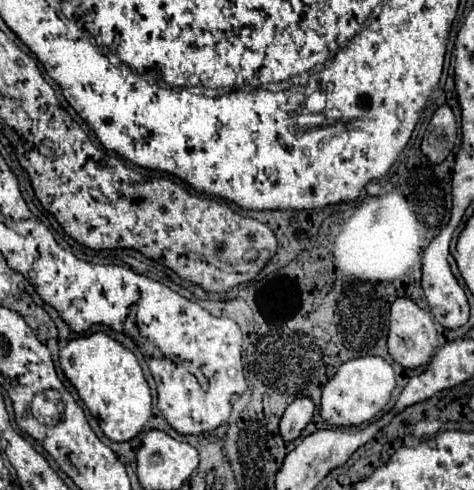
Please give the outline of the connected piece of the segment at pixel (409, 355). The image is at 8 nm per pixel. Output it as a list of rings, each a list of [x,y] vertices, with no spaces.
[[[397,298],[391,304],[387,346],[389,346],[391,358],[397,364],[405,366],[405,368],[417,368],[417,366],[427,364],[431,360],[433,352],[437,350],[437,328],[435,328],[435,322],[413,300],[409,300],[409,298]]]

